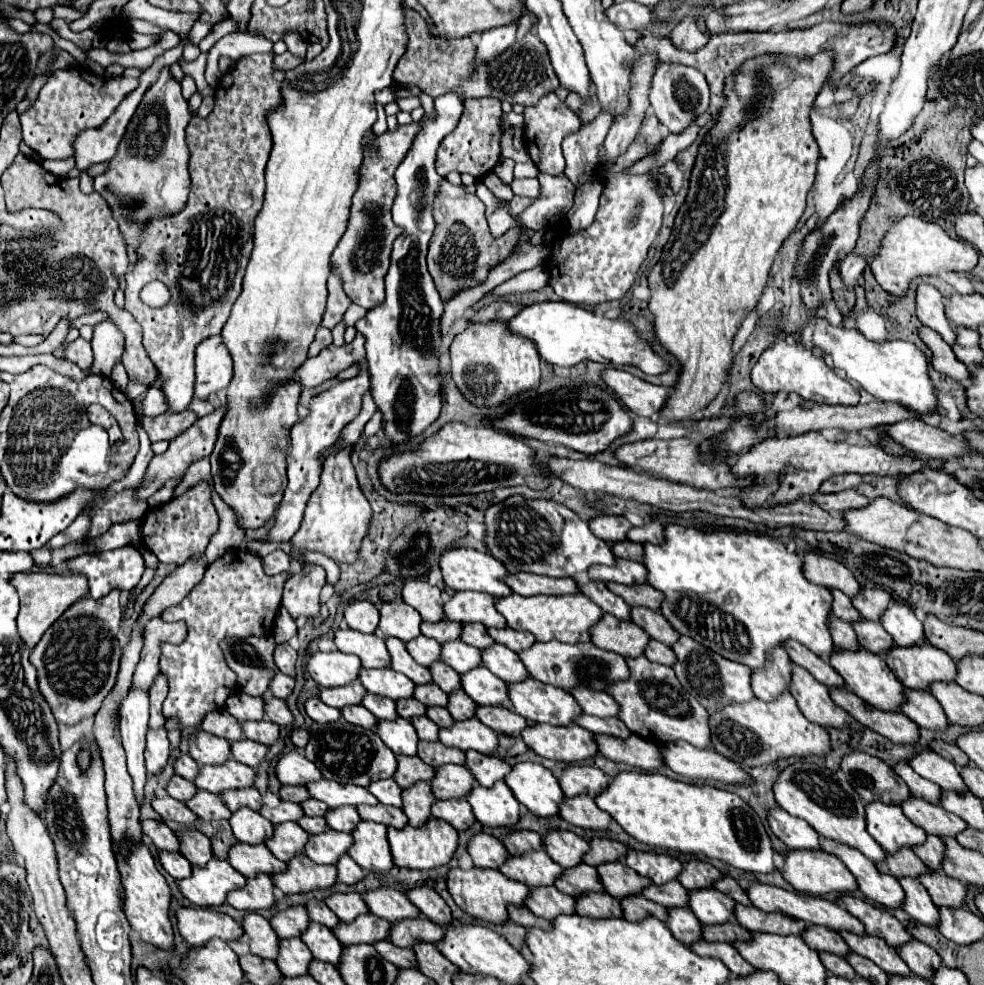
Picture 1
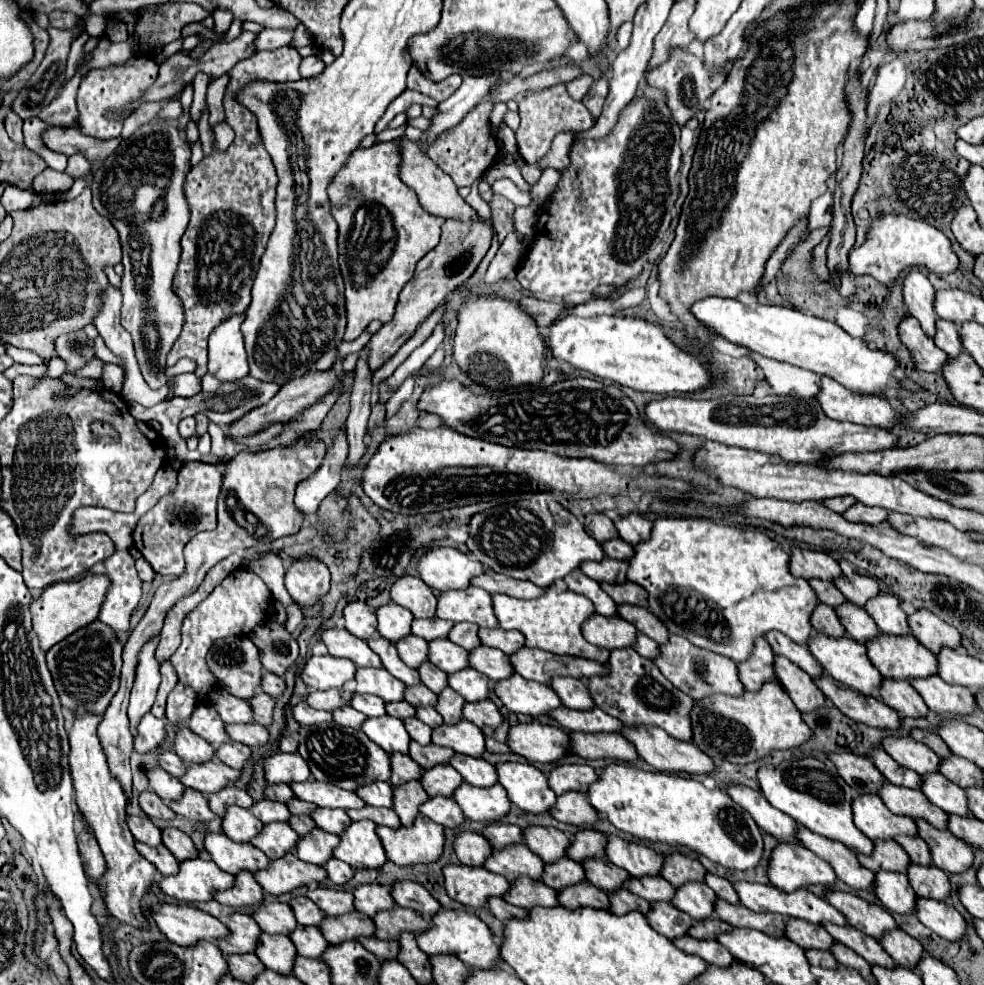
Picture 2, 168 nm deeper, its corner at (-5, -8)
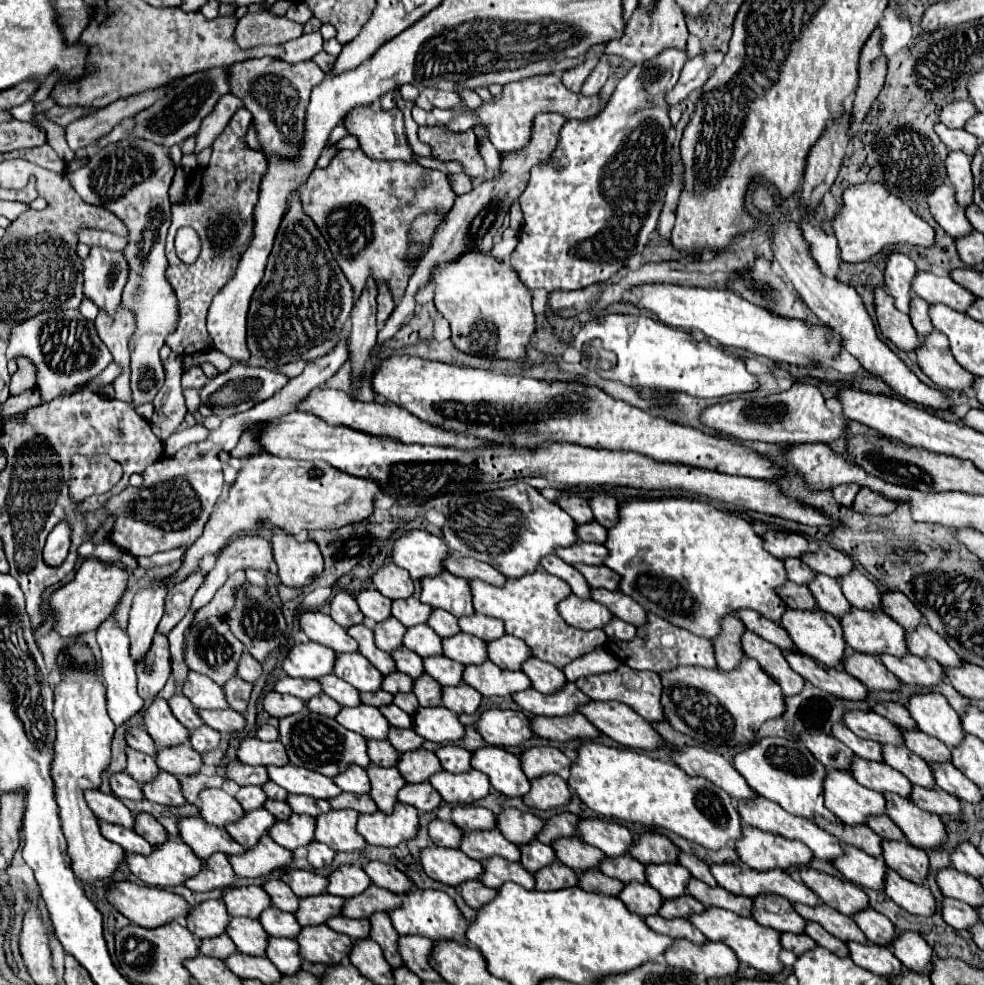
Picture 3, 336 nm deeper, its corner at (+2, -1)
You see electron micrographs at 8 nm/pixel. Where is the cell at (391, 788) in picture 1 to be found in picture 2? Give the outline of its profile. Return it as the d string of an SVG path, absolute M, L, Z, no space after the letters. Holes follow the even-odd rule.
M378 781L372 785L360 787L356 793L364 797L364 801L372 807L388 807L388 809L392 807L392 785L390 783Z

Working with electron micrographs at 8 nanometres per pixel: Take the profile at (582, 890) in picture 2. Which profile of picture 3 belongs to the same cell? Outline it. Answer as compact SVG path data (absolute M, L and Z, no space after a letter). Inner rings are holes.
M553 862L553 866L545 866L545 870L537 870L533 878L535 878L535 890L561 890L561 888L577 886L577 874L561 862Z

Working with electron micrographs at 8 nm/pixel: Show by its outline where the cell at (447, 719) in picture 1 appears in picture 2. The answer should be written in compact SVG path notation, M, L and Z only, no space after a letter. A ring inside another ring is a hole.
M418 707L418 709L416 709L416 717L418 717L420 721L424 721L426 725L430 725L432 729L444 725L444 719L440 717L440 713L436 713L434 707Z

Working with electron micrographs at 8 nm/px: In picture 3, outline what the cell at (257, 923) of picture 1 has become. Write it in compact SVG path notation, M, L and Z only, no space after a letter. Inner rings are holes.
M205 900L189 910L185 926L197 938L213 938L225 932L229 920L231 916L227 914L225 904L221 900Z

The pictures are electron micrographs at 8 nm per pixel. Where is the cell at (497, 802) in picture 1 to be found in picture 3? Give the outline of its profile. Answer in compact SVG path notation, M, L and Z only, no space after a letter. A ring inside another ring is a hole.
M469 770L463 774L439 772L429 778L429 784L441 794L445 802L451 804L473 804L479 798L489 794L489 778L477 770Z

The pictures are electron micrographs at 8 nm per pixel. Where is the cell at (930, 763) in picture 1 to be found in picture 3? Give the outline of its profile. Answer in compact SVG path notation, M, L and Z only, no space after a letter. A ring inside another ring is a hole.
M861 710L845 712L843 724L861 738L869 738L879 744L893 744L893 746L903 744L901 730L875 712L861 712Z

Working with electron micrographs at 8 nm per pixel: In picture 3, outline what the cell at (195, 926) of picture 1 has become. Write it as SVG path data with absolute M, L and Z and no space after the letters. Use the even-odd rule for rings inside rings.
M115 882L105 888L105 898L125 918L143 928L157 928L173 920L183 920L189 904L163 888L137 886L133 882Z

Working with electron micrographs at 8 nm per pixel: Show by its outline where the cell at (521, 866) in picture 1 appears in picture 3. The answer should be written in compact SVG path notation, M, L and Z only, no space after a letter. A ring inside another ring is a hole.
M475 830L463 832L459 850L465 852L473 860L489 860L491 856L503 856L509 862L519 862L521 852L519 846L505 840L499 830Z

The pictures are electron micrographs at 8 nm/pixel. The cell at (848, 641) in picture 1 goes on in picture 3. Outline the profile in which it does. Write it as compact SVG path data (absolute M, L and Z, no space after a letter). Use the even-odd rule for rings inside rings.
M785 582L785 586L777 588L777 594L781 596L781 600L795 610L815 610L815 598L809 594L807 586L797 586L793 582Z

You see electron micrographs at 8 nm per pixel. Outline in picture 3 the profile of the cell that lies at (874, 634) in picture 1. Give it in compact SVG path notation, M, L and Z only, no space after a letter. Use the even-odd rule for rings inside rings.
M817 574L817 578L813 578L813 582L809 582L807 586L817 602L817 606L833 616L843 616L851 604L847 602L847 598L841 594L841 586L835 578L829 578L825 574Z

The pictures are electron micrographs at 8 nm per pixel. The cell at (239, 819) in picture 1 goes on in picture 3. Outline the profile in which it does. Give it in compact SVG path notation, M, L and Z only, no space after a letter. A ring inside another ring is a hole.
M221 788L201 790L197 806L201 810L201 818L219 828L239 820L245 814L243 808L239 806L239 802Z

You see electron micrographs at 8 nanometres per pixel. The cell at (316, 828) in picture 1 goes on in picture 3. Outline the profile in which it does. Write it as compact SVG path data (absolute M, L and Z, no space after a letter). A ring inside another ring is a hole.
M273 798L265 800L265 810L269 810L277 820L285 820L285 818L291 816L287 802L279 802L279 800L273 800Z

